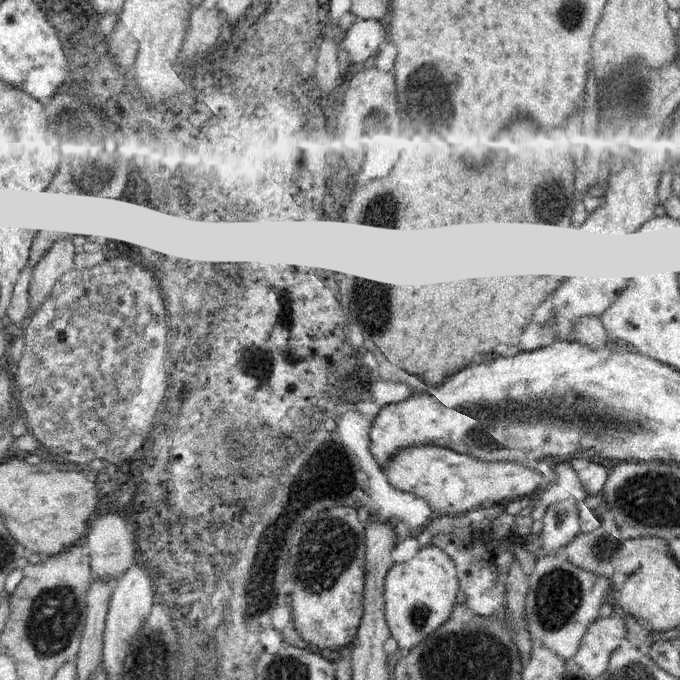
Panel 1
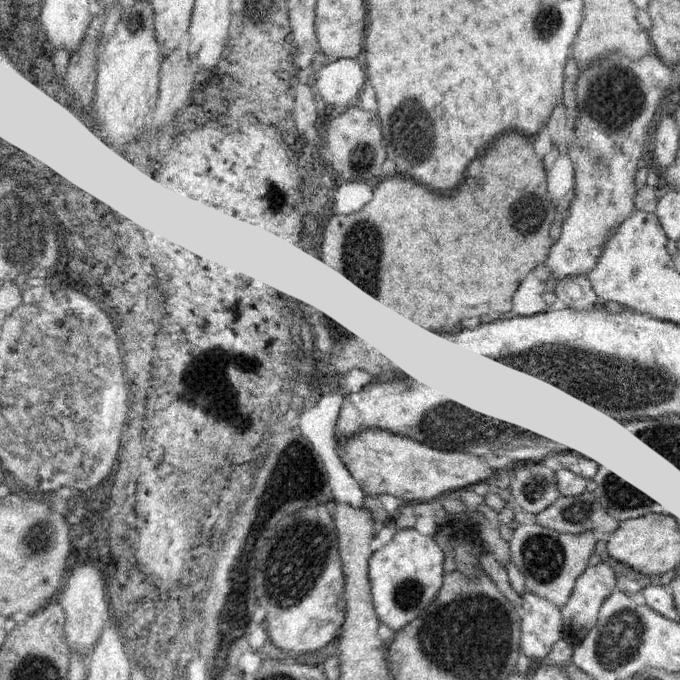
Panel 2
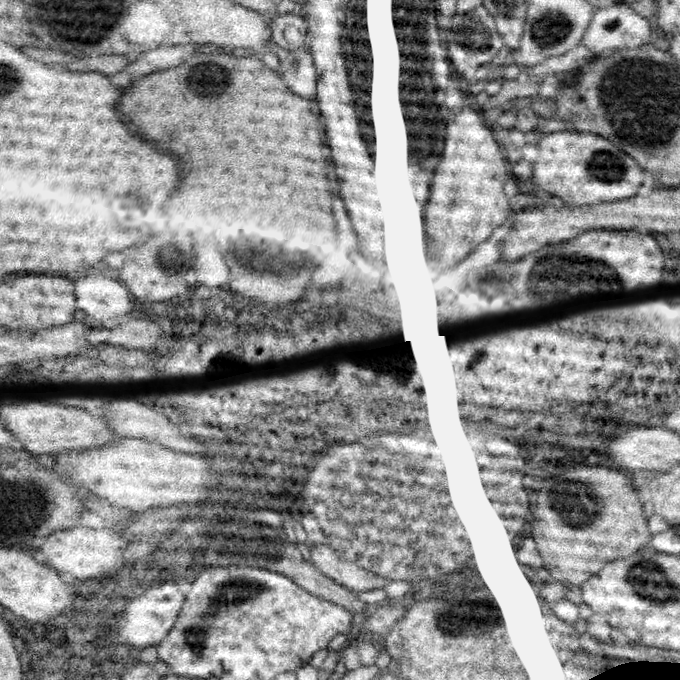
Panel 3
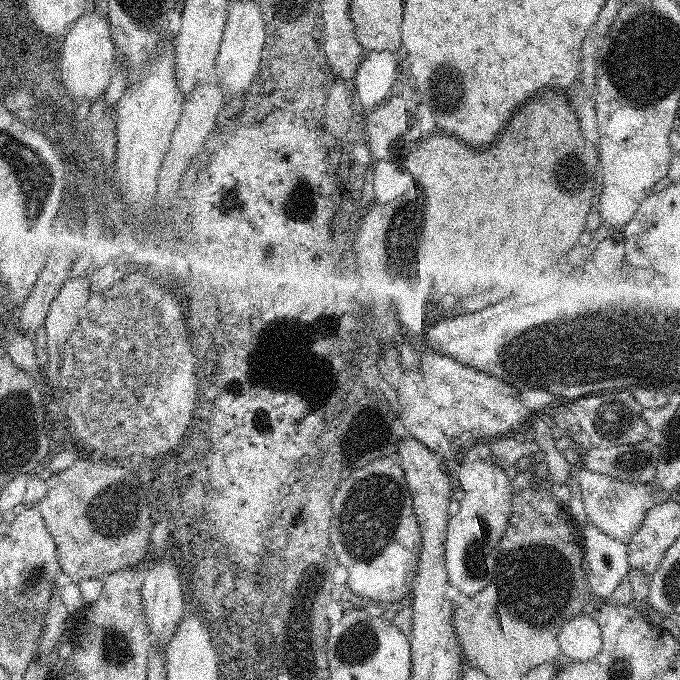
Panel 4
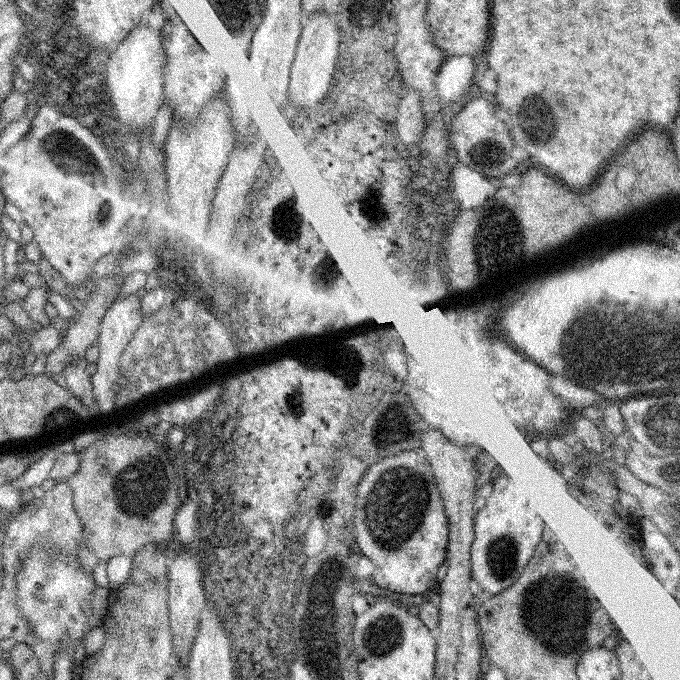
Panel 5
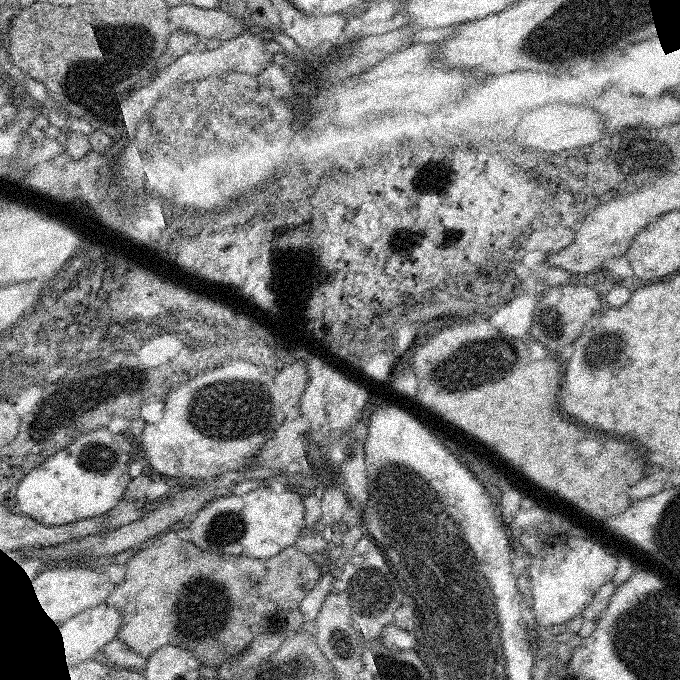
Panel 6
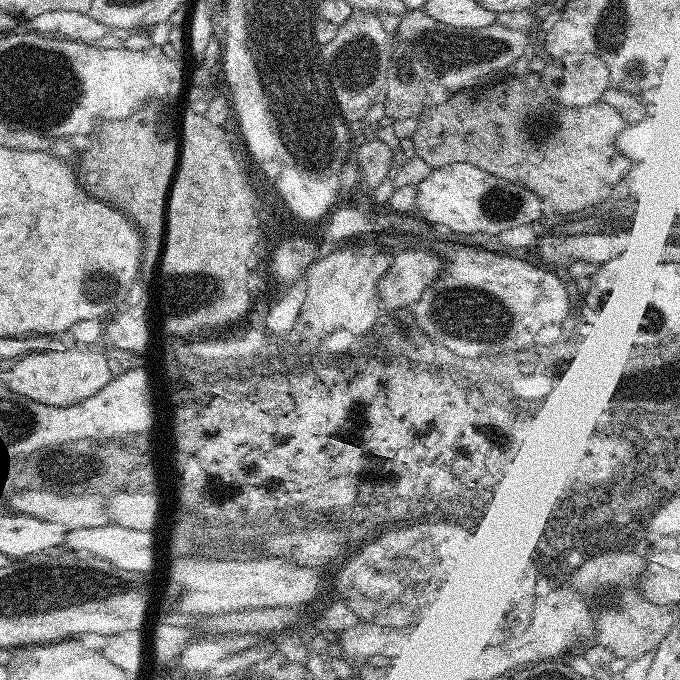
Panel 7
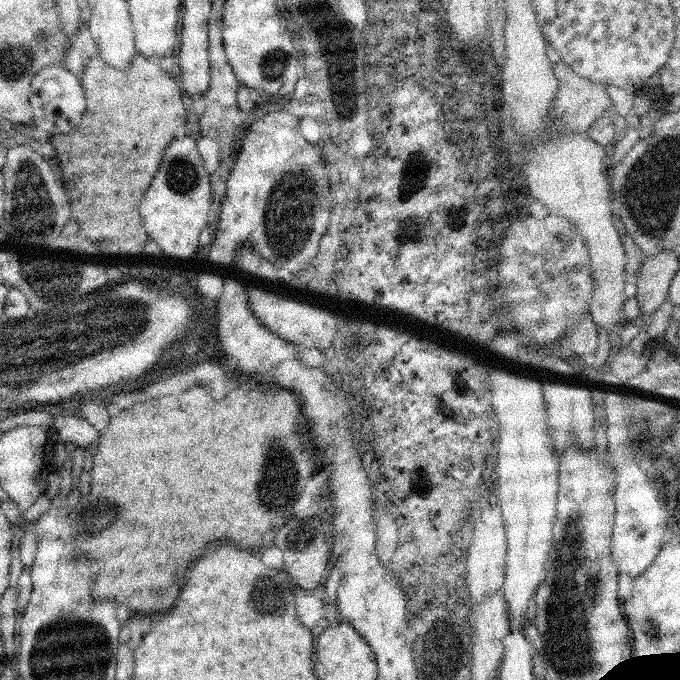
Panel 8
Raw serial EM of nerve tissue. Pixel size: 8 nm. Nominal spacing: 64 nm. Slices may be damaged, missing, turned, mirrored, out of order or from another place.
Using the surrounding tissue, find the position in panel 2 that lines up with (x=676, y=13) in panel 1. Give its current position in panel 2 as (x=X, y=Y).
(x=647, y=13)

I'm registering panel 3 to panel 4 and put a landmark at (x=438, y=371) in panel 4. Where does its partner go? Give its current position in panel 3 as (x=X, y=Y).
(x=438, y=226)

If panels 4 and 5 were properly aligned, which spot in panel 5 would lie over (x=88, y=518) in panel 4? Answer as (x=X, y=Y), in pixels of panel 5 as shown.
(x=116, y=492)

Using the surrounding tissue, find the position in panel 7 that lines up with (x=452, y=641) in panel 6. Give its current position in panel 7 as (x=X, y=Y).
(x=291, y=1)

